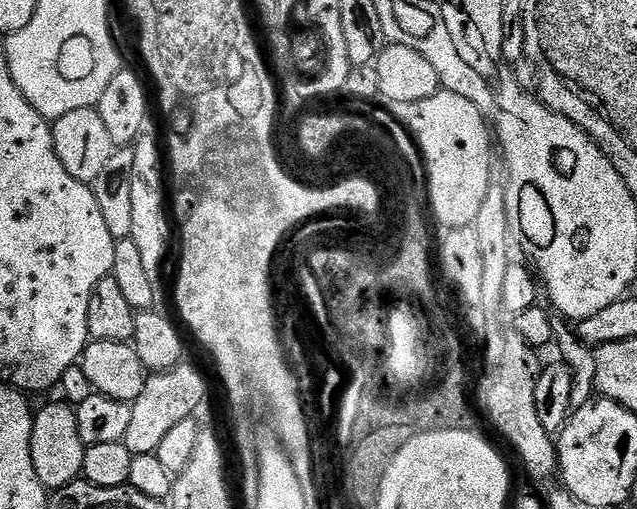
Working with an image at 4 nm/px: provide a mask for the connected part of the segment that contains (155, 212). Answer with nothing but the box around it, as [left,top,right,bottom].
[129,131,170,278]

